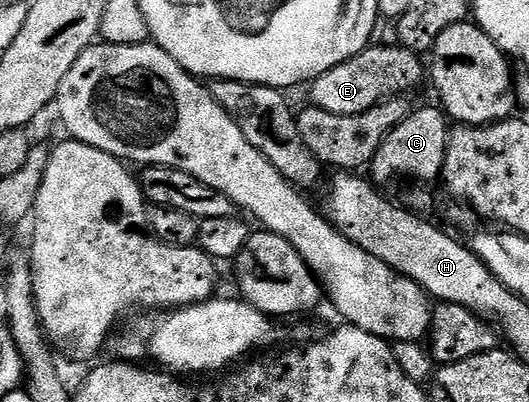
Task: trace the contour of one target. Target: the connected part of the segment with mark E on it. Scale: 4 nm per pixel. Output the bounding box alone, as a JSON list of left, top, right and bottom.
[308,46,427,114]

